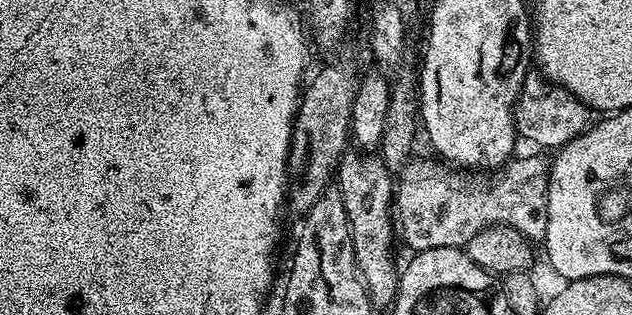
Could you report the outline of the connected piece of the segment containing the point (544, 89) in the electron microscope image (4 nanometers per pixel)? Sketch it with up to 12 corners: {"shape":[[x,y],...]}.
{"shape":[[530,73],[513,106],[522,140],[556,149],[589,130],[591,108]]}

